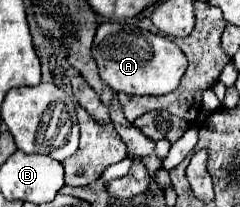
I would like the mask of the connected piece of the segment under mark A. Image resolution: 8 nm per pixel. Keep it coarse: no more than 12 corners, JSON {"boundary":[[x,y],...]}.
{"boundary":[[137,25],[97,27],[93,59],[115,93],[167,95],[187,57]]}

